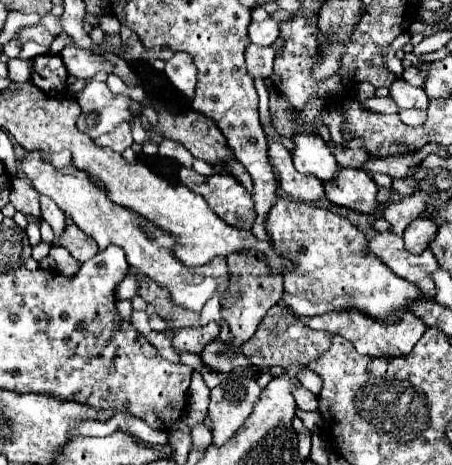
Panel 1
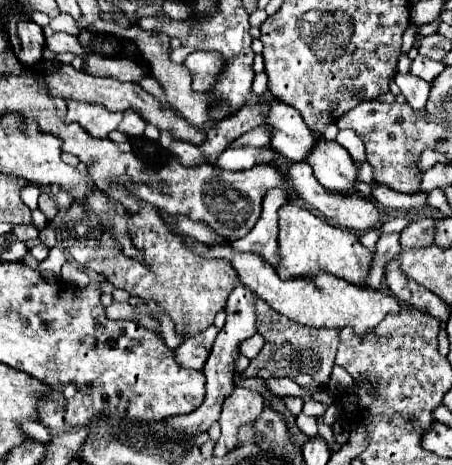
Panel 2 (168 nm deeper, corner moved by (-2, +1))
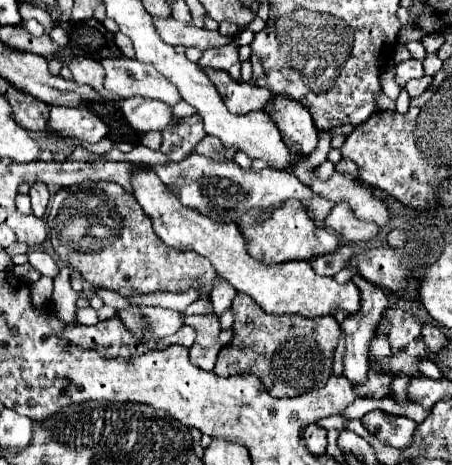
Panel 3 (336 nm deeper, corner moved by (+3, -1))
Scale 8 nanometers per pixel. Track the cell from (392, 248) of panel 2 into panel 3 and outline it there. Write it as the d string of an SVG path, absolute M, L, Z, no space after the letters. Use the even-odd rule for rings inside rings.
M354 275L352 281L362 293L362 301L360 301L362 305L360 305L356 315L350 315L340 323L342 331L346 333L346 351L344 351L342 363L344 363L344 377L350 379L352 383L362 383L362 381L366 381L366 373L368 373L368 357L366 357L368 343L376 333L376 325L380 323L382 313L388 309L388 299L386 299L386 295L384 295L384 291L380 287L374 287L370 281L362 279L360 275Z

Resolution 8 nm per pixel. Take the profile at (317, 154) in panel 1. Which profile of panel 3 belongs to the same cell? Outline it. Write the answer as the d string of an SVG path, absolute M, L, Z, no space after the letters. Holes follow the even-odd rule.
M202 69L202 71L208 73L210 81L214 83L226 107L232 113L242 115L248 111L260 111L272 99L272 93L268 89L262 89L254 83L234 81L226 71L214 71L214 69Z

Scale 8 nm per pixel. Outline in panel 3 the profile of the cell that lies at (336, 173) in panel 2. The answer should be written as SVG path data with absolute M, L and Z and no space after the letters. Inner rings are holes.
M274 95L274 101L270 101L270 105L266 105L264 111L274 119L274 123L278 125L278 129L280 129L284 141L286 141L286 145L294 153L310 155L316 149L316 145L318 145L318 131L314 127L314 121L312 121L310 113L298 101L294 101L292 97L286 97L286 95Z

